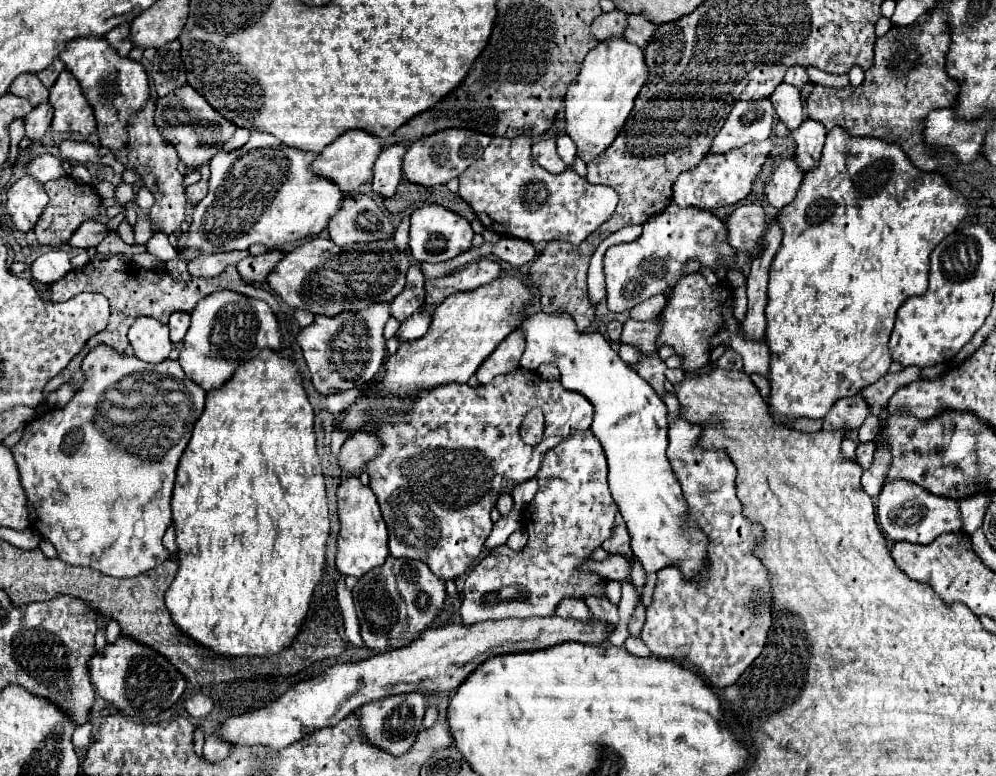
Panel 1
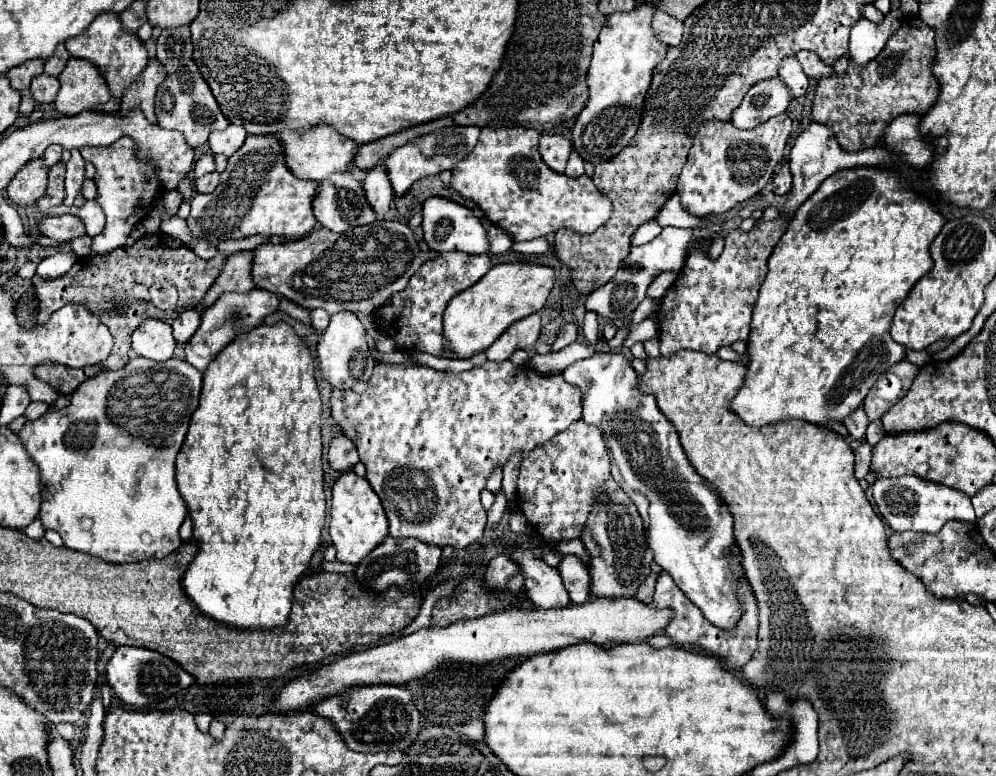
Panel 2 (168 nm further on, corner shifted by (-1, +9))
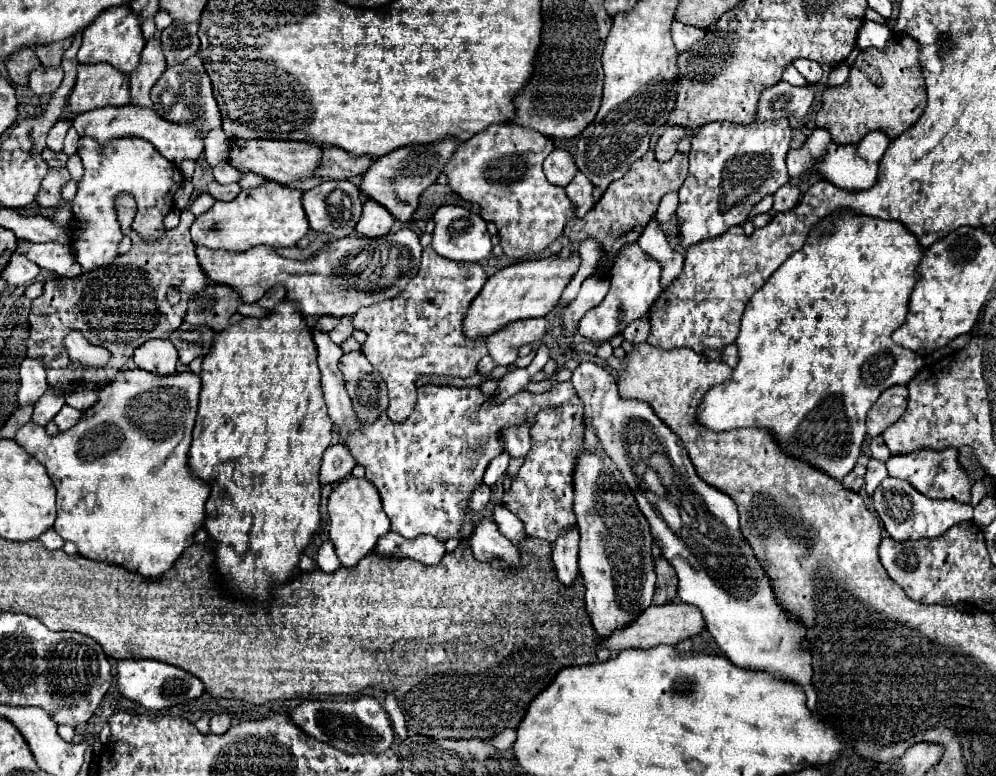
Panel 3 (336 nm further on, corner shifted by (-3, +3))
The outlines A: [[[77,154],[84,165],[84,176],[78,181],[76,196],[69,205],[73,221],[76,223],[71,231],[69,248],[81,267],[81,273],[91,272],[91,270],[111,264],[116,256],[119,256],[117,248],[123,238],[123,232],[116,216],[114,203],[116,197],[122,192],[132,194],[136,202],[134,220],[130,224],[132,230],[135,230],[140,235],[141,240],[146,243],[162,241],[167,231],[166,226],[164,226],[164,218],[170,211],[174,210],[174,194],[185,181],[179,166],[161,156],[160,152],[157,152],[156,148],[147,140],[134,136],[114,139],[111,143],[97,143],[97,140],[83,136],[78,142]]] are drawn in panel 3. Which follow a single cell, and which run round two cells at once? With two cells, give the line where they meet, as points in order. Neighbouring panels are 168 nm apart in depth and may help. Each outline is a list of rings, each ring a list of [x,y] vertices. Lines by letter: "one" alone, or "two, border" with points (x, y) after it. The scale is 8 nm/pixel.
A: one

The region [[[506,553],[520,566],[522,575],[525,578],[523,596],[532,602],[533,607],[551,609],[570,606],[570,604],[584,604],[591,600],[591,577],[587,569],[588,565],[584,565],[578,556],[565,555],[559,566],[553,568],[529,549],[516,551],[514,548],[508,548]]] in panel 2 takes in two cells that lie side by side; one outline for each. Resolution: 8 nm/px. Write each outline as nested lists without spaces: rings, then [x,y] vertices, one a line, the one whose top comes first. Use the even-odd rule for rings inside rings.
[[[508,548],[506,553],[520,566],[525,578],[523,596],[532,602],[533,607],[551,609],[573,604],[556,567],[548,566],[529,549],[516,551]]]
[[[565,555],[557,566],[573,604],[584,604],[591,600],[591,577],[587,567],[574,555]]]

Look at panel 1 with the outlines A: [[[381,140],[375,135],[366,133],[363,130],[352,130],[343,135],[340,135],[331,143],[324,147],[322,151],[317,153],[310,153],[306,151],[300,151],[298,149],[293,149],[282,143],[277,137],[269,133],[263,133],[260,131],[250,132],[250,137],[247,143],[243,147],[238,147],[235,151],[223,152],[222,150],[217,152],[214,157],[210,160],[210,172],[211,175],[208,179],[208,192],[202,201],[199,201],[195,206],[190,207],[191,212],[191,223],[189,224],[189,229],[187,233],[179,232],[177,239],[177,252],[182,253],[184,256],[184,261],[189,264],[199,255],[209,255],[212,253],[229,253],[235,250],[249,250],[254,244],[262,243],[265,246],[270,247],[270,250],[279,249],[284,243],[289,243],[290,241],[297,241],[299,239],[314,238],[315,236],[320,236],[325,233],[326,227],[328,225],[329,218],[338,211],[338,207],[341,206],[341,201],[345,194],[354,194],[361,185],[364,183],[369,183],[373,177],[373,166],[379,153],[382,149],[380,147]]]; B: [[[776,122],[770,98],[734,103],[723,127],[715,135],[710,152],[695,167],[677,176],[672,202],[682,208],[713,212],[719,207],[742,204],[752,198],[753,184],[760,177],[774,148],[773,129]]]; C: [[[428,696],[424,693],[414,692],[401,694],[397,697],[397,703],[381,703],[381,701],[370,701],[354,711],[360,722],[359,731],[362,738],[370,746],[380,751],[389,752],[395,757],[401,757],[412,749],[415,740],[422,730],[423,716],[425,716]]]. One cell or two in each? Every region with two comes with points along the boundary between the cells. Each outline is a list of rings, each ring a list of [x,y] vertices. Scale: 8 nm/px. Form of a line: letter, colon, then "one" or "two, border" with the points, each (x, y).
A: two, border (317, 154), (308, 164), (308, 168), (314, 174), (331, 180), (344, 194)
B: two, border (772, 137), (748, 142), (724, 152), (710, 152)
C: one

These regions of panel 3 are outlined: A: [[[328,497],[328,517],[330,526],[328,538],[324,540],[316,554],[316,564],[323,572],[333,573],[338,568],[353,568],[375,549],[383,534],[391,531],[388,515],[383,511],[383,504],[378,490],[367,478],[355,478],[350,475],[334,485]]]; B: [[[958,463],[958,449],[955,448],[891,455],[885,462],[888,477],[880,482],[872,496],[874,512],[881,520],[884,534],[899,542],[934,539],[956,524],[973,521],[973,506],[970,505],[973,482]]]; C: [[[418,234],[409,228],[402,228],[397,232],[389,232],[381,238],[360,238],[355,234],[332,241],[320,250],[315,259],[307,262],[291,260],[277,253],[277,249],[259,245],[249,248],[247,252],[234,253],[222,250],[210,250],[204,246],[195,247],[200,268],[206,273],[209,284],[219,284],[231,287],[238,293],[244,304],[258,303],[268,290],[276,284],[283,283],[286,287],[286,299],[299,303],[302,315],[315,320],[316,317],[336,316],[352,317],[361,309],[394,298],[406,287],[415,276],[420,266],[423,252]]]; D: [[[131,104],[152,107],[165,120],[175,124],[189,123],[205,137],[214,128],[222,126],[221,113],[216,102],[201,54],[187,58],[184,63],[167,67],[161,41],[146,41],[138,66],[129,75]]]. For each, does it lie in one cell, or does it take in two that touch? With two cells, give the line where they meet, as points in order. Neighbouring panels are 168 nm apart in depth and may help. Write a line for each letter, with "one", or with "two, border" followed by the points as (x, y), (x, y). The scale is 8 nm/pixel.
A: two, border (326, 539), (333, 545), (333, 550), (341, 566)
B: two, border (888, 476), (904, 479), (929, 497), (951, 498), (969, 503)
C: one
D: two, border (167, 67), (149, 91), (152, 106)

